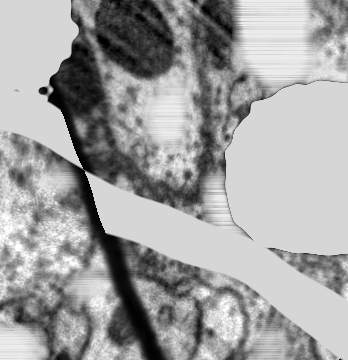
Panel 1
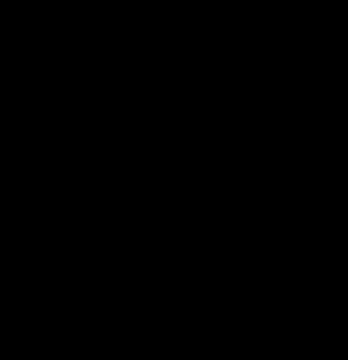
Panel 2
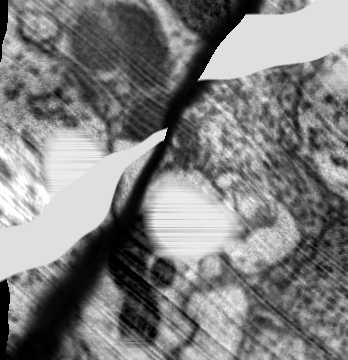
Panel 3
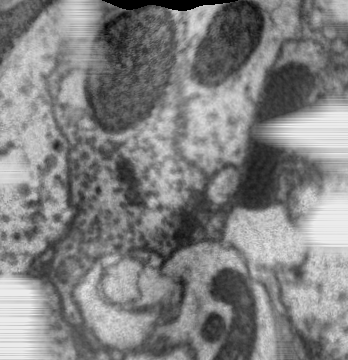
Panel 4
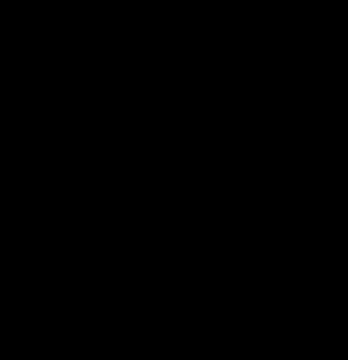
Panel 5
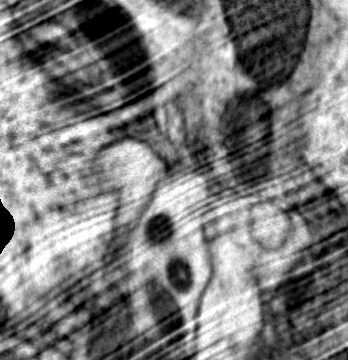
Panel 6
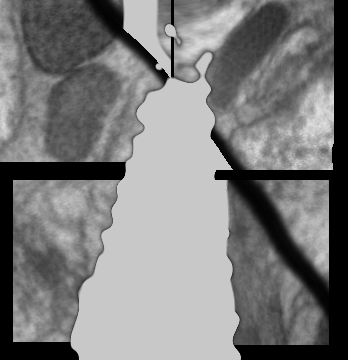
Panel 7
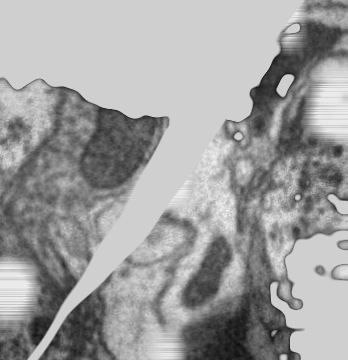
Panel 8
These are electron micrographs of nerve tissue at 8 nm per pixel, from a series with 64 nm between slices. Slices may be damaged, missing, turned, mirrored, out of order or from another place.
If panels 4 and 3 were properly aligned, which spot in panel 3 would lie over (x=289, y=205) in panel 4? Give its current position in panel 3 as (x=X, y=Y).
(x=109, y=134)

